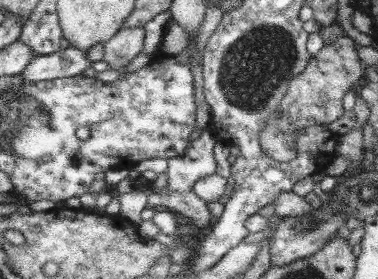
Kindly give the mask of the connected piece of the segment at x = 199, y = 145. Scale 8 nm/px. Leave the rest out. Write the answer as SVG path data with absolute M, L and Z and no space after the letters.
M201 130L200 137L192 140L186 145L184 149L184 154L172 157L171 159L166 159L167 168L165 174L167 176L167 186L163 190L162 196L172 193L182 193L184 191L192 190L194 184L197 184L198 180L202 180L204 177L209 177L211 174L216 172L217 161L214 158L213 146L214 139L212 134L208 130Z

